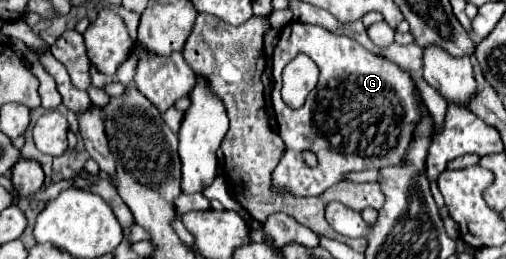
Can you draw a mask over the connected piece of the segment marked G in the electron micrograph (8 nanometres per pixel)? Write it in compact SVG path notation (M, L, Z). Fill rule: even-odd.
M290 22L282 28L280 40L274 48L272 56L272 78L274 78L274 90L272 90L272 108L276 112L278 122L278 134L284 140L284 154L274 170L274 186L278 190L286 188L294 196L319 196L325 190L340 182L350 172L360 172L370 166L376 166L376 170L388 168L388 166L400 165L403 161L410 142L414 138L414 130L420 122L420 108L416 106L416 86L410 76L410 72L398 68L386 58L380 58L366 48L362 48L354 38L340 36L334 32L328 32L314 24L304 22ZM298 54L308 54L320 68L320 82L318 86L308 94L308 100L302 108L290 110L282 102L282 72L286 64ZM302 152L312 152L318 158L318 164L310 168L302 158Z

